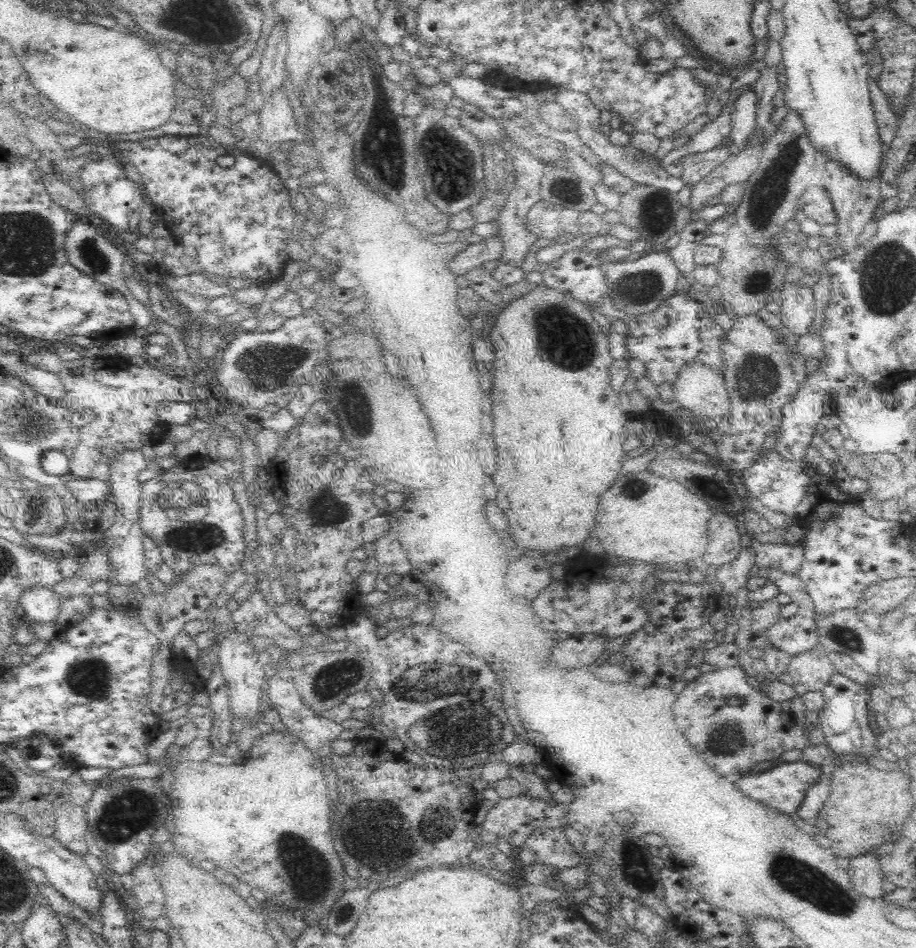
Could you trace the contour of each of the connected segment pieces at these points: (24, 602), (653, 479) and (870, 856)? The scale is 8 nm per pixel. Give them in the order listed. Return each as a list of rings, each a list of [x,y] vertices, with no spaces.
[[[50,587],[27,588],[19,598],[22,626],[34,621],[48,624],[57,617],[61,599]]]
[[[648,470],[626,473],[618,476],[614,484],[600,496],[596,512],[596,528],[592,534],[598,537],[606,554],[614,554],[624,560],[638,560],[676,568],[690,560],[702,563],[703,554],[708,546],[707,526],[712,522],[713,511],[714,508],[706,501],[675,480]]]
[[[869,852],[865,855],[852,857],[846,871],[854,890],[864,893],[868,898],[882,900],[885,894],[882,890],[884,876],[878,855]]]

